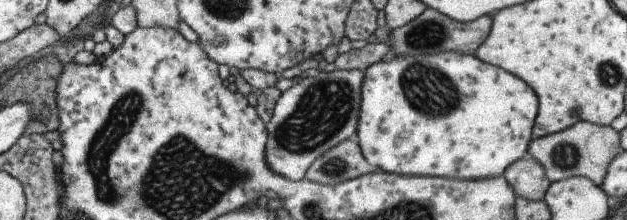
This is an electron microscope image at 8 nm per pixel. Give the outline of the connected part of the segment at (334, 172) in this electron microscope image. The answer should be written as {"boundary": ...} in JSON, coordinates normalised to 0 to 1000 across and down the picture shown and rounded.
{"boundary":[[[558,627],[507,709],[488,768],[483,809],[502,832],[533,841],[601,773],[584,736],[566,627]]]}

